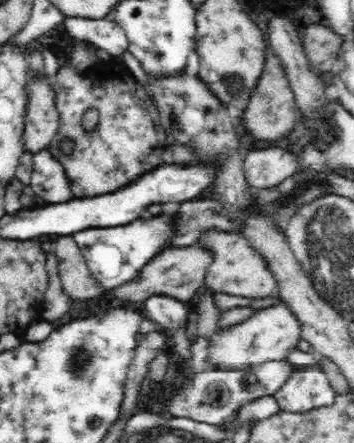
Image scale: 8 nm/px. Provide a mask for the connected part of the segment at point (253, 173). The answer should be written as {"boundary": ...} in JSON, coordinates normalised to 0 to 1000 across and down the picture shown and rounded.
{"boundary":[[[754,334],[689,345],[684,372],[706,422],[743,427],[794,415],[831,393],[839,357],[831,339]]]}

